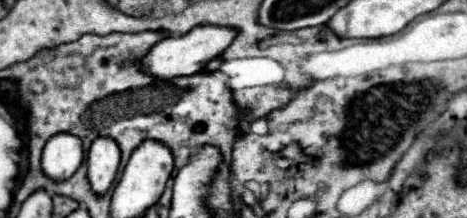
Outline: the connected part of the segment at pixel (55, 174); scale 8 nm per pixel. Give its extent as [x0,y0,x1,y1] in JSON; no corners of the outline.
[41,133,83,181]

